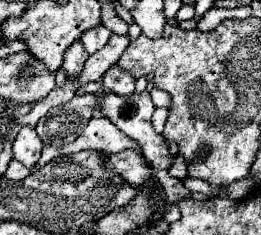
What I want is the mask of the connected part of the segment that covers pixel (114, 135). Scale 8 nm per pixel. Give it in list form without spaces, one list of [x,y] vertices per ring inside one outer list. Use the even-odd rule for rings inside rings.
[[[93,117],[91,123],[85,127],[85,131],[74,142],[65,147],[45,147],[43,155],[37,165],[45,165],[57,155],[76,153],[81,149],[103,149],[107,153],[119,153],[125,149],[137,149],[139,143],[131,141],[123,131],[119,131],[107,117]]]

